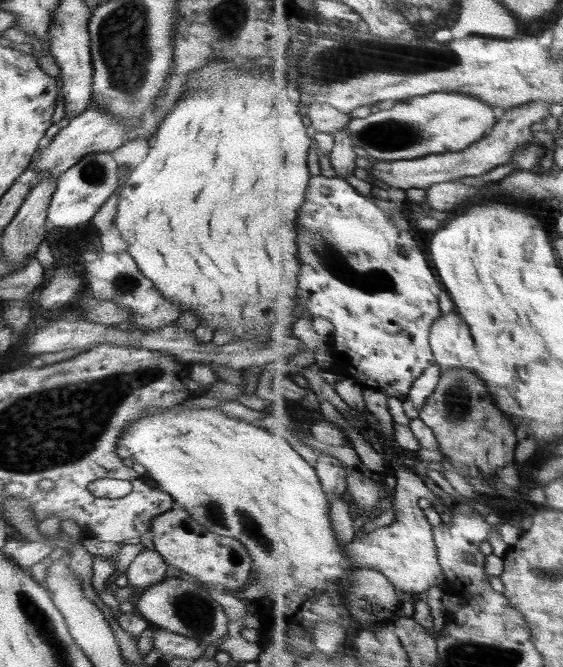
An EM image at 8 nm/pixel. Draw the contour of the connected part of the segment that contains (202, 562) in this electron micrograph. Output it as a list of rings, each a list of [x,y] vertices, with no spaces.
[[[177,505],[152,520],[150,531],[155,551],[164,562],[182,570],[185,576],[199,583],[215,582],[224,586],[227,592],[234,593],[250,584],[248,578],[253,578],[250,570],[251,556],[239,540],[208,530]]]

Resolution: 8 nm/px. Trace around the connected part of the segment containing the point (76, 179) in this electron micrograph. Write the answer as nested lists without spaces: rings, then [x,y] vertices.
[[[91,152],[72,168],[57,176],[56,188],[47,210],[49,226],[72,230],[91,222],[94,214],[118,188],[120,165],[111,154],[112,152]]]

